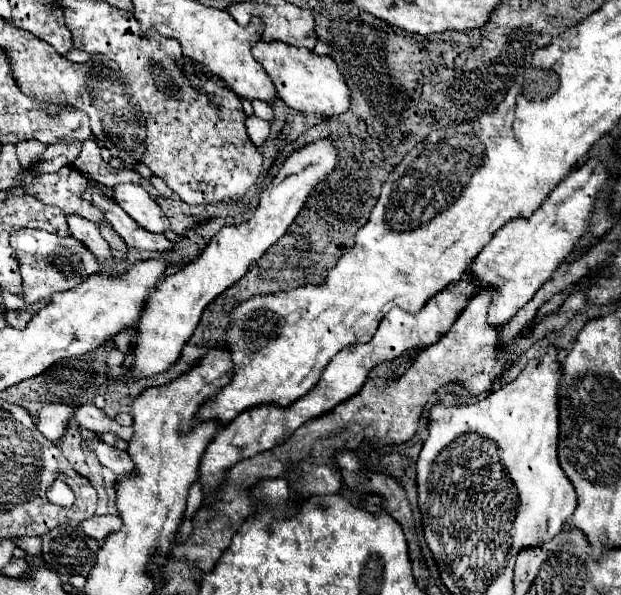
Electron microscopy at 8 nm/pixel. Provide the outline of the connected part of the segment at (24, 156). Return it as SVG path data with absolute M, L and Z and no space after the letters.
M26 140L26 142L16 144L16 148L18 148L18 160L20 160L20 164L34 166L42 158L42 154L46 150L46 144L42 144L38 140Z

